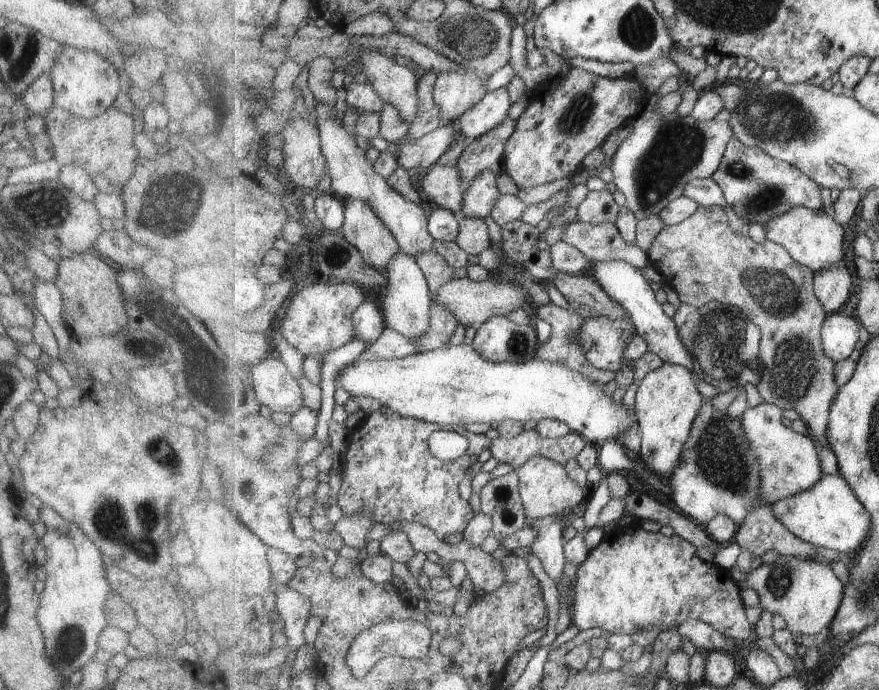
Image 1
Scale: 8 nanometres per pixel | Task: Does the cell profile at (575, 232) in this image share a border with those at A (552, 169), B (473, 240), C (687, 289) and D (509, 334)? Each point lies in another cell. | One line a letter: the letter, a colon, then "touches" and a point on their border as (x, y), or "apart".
A: apart
B: apart
C: touches (649, 259)
D: apart

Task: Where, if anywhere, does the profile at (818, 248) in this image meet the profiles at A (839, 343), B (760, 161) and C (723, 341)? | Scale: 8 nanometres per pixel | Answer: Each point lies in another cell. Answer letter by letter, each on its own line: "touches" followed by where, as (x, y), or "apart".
A: apart
B: touches (788, 211)
C: apart

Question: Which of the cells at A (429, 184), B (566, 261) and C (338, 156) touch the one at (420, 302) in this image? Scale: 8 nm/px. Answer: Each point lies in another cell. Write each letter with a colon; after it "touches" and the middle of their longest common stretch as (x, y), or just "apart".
A: apart
B: apart
C: touches (407, 253)

